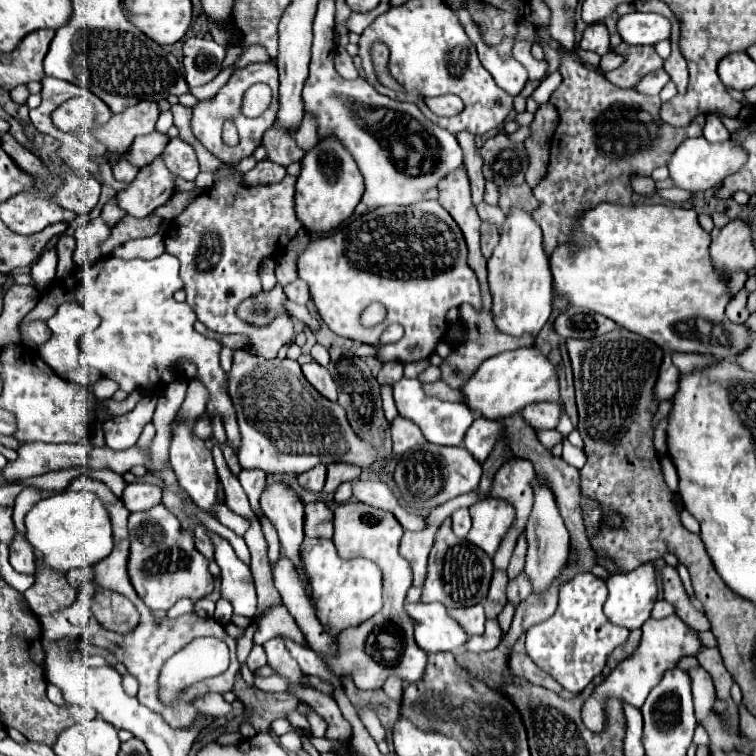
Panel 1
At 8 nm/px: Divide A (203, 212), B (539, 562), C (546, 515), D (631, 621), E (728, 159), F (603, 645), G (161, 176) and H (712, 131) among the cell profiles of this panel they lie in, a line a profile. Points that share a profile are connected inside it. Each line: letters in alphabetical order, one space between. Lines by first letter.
A
B C
D
E
F
G
H

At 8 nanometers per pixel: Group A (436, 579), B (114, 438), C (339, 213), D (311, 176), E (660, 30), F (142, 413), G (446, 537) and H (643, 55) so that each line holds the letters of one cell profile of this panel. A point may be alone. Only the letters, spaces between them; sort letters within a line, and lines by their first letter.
A G
B F
C D
E
H

